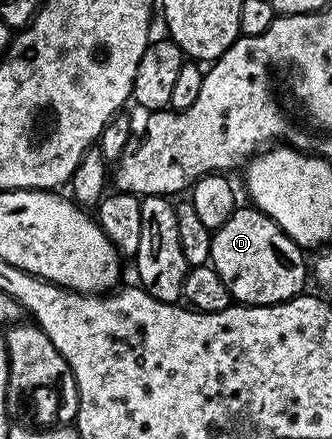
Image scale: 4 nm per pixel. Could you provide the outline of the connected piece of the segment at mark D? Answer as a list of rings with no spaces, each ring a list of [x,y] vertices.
[[[238,206],[231,217],[223,225],[212,232],[212,250],[210,251],[210,264],[216,274],[223,279],[224,286],[230,291],[231,297],[239,304],[247,306],[252,304],[283,304],[294,296],[303,295],[308,280],[308,256],[304,249],[268,214],[264,214],[253,206]]]

